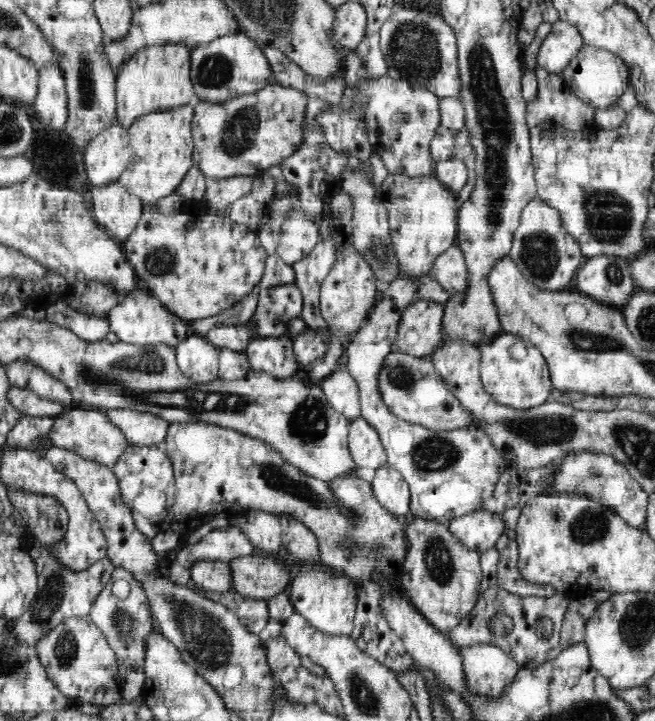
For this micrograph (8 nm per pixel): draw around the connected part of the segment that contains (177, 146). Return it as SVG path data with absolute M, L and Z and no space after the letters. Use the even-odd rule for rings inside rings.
M188 103L136 117L129 126L128 136L133 156L118 182L144 204L156 204L160 198L174 193L194 166L192 118L193 103Z

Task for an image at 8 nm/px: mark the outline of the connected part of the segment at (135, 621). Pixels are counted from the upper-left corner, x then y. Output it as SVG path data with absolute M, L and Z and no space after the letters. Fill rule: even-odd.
M115 567L111 574L111 579L105 584L102 592L93 602L89 615L117 656L119 675L123 683L121 693L125 702L143 697L146 693L145 687L147 685L146 674L144 674L146 640L156 630L155 618L143 586L138 581L131 579L129 571L121 567ZM120 580L128 582L128 586L130 586L130 592L128 592L126 598L118 598L116 597L116 592L114 592L114 584L120 582Z

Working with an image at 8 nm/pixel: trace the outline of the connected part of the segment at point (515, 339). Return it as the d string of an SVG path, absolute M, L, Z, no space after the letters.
M504 333L490 344L480 344L480 373L486 392L504 406L528 410L544 404L551 397L553 386L545 356L540 349L521 336Z

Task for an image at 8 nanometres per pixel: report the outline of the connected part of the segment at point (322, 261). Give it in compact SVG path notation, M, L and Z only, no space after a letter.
M322 240L311 254L296 262L292 268L295 271L294 283L300 288L303 295L305 311L302 317L309 330L326 333L328 322L322 317L320 311L320 292L322 282L337 262L339 246L337 240Z

